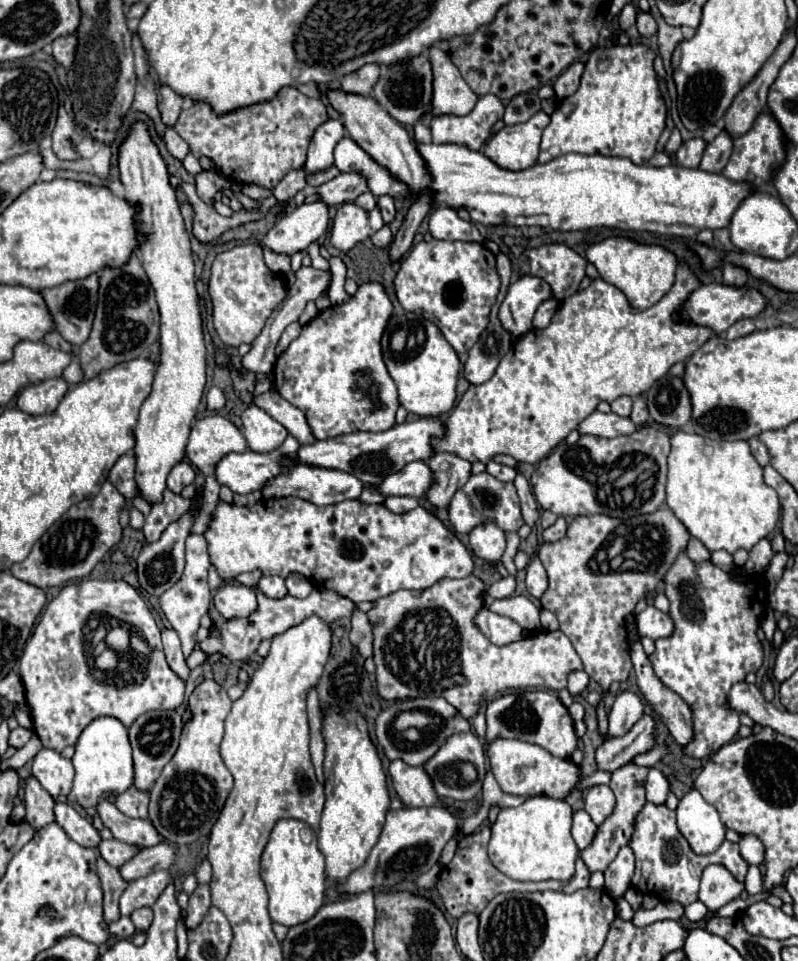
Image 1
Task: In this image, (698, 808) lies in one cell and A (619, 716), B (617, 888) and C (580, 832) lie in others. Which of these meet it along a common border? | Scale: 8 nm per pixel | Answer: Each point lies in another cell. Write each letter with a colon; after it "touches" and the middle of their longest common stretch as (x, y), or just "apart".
A: apart
B: apart
C: apart

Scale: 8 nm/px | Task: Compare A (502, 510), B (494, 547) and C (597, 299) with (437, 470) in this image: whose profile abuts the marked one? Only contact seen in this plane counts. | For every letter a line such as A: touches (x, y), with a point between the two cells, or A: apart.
A: touches (456, 491)
B: apart
C: touches (454, 455)

